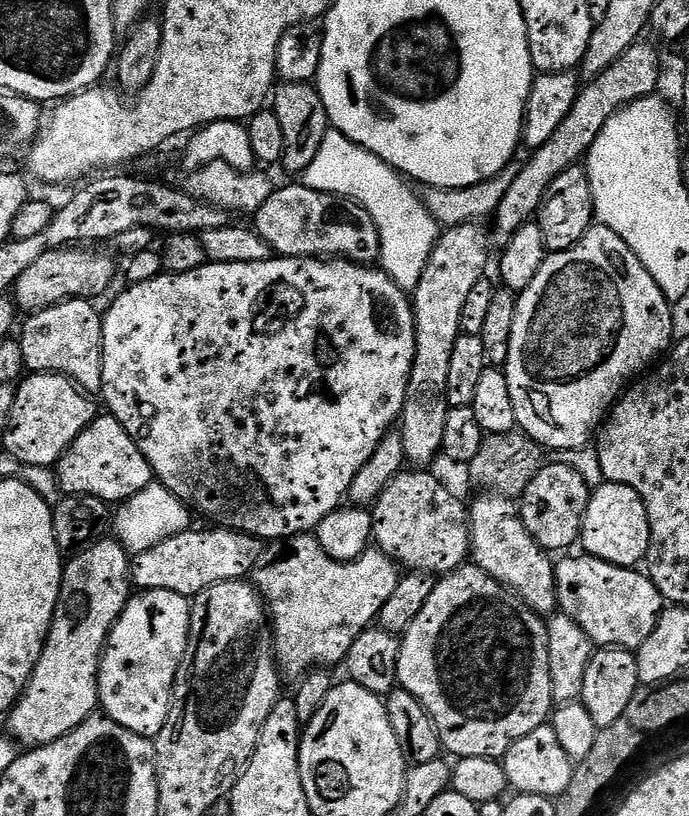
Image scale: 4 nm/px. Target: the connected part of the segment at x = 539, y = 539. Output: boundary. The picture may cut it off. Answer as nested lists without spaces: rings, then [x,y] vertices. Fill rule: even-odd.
[[[545,463],[532,479],[523,485],[524,497],[518,500],[520,520],[537,544],[549,553],[563,553],[577,543],[584,522],[584,507],[588,504],[590,484],[568,464]]]

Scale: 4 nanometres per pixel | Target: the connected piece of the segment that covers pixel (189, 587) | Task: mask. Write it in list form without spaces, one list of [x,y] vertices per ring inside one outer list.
[[[212,526],[209,532],[196,531],[183,532],[158,542],[150,550],[135,553],[130,560],[131,583],[140,590],[170,590],[174,594],[195,598],[212,584],[247,577],[247,572],[251,573],[257,567],[256,559],[262,547],[257,537],[223,526]]]

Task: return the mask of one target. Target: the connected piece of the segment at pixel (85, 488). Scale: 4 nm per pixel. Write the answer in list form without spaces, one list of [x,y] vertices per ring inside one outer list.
[[[111,414],[97,415],[61,456],[64,457],[60,465],[55,465],[54,471],[64,496],[93,496],[109,506],[116,506],[138,494],[138,490],[154,480],[150,462],[142,450],[138,450],[134,438],[126,434],[126,430]]]

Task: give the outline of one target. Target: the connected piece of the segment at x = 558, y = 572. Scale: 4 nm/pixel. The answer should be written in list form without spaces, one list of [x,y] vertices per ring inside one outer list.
[[[565,555],[560,558],[565,560],[557,564],[555,561],[554,587],[559,611],[580,626],[593,645],[639,650],[666,607],[664,595],[643,571],[607,564],[596,556],[579,555]]]

